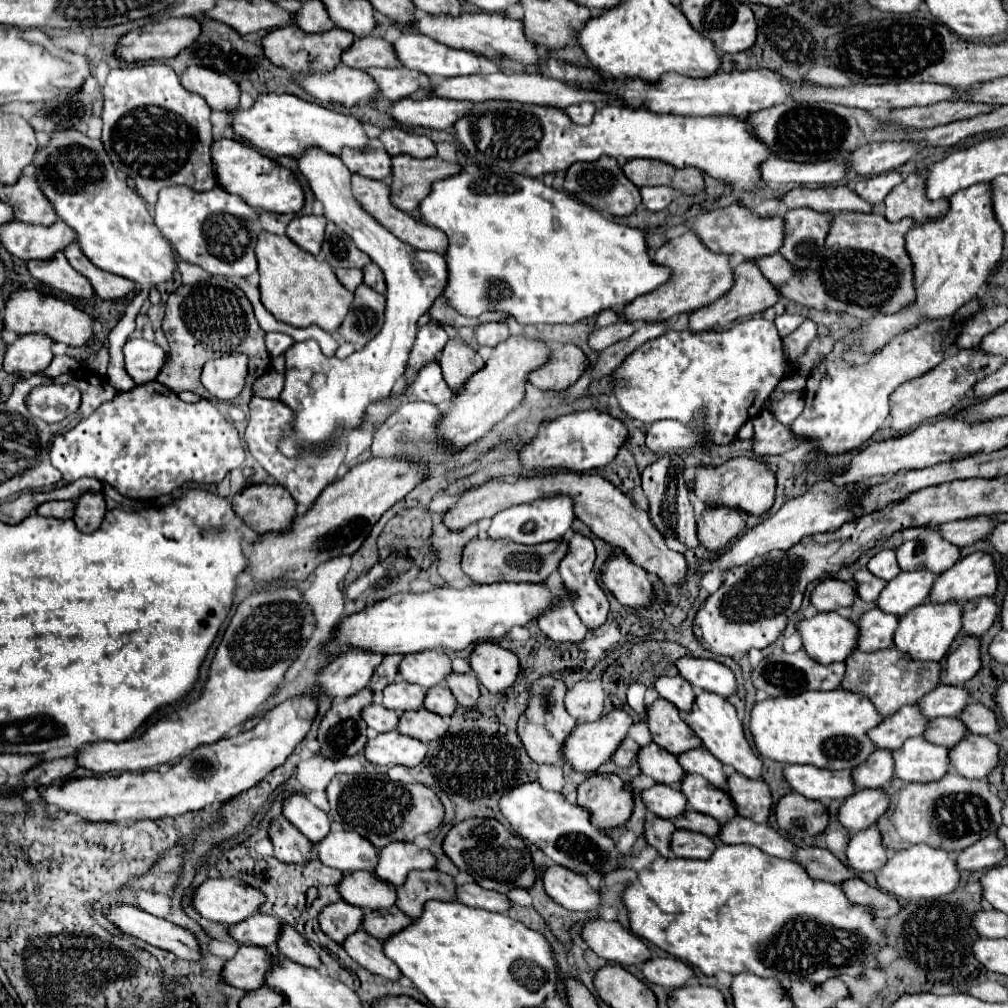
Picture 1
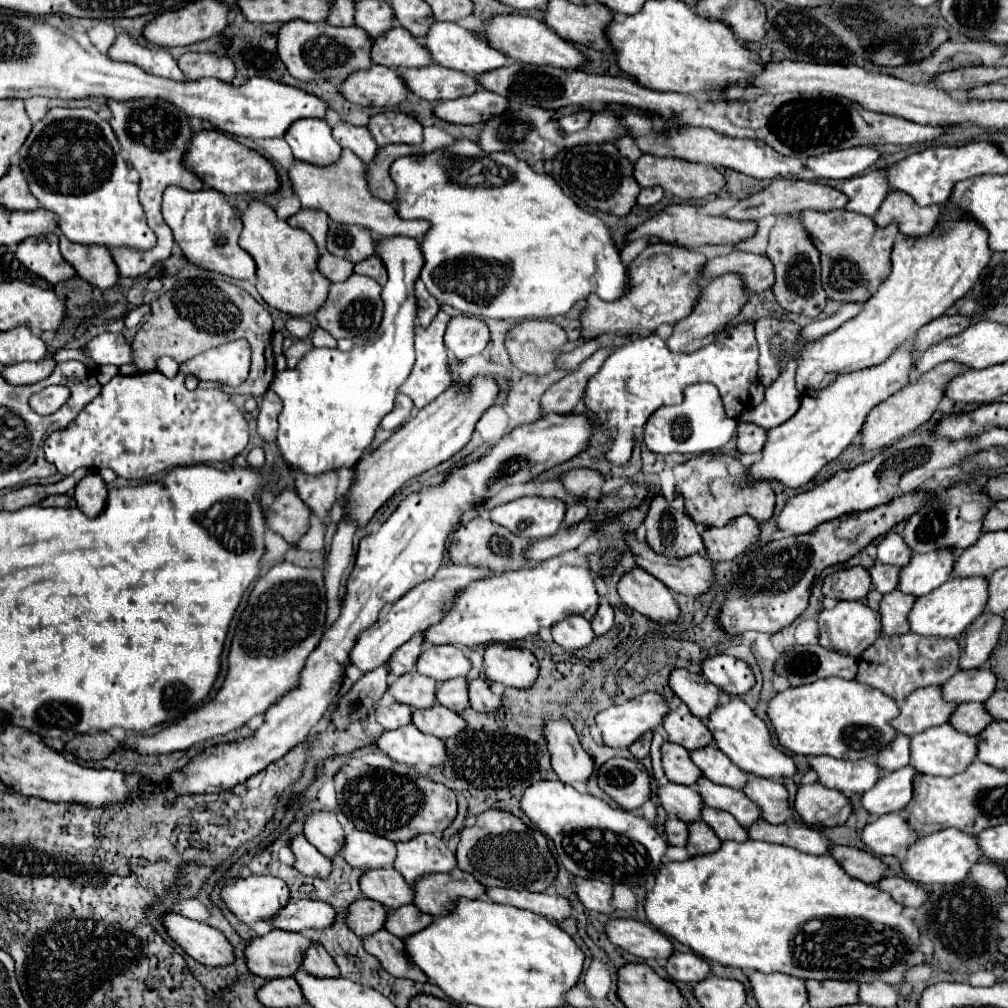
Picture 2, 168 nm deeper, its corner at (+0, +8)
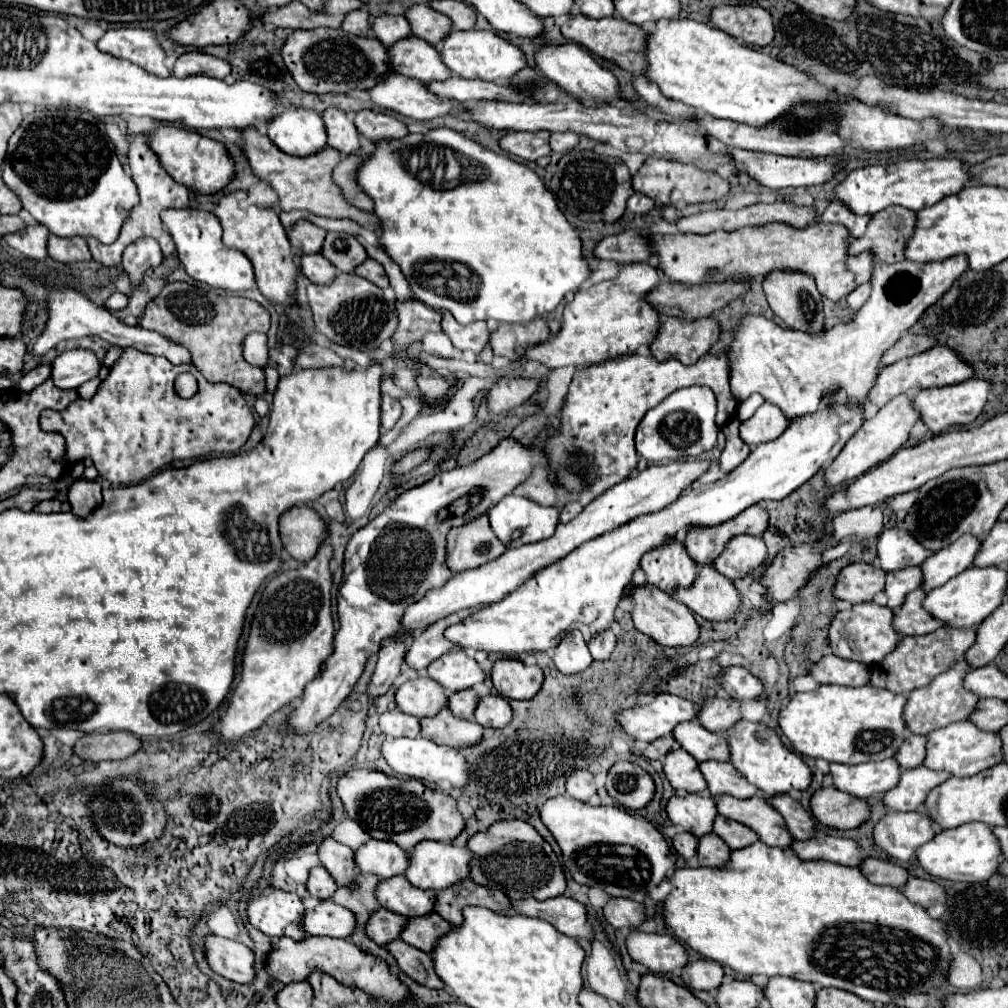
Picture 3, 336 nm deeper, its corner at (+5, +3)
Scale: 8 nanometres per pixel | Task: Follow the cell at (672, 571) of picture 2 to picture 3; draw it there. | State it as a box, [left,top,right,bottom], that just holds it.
[674,566,742,622]

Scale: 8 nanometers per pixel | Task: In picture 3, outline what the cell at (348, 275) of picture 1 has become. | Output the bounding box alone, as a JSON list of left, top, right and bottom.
[300,254,336,284]

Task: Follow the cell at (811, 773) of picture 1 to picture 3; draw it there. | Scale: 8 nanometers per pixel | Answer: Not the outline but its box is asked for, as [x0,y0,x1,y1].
[830,758,900,798]

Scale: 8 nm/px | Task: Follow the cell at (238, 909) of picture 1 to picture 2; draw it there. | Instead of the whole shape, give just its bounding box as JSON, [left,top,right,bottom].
[221,875,289,925]

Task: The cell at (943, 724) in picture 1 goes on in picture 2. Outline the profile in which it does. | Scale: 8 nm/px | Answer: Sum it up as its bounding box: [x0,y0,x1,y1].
[949,703,991,735]

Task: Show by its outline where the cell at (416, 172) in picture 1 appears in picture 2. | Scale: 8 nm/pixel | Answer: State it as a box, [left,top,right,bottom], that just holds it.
[369,143,423,203]

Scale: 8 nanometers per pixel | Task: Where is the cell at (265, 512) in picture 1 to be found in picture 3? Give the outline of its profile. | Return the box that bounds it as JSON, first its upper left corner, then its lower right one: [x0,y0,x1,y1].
[280,506,326,560]

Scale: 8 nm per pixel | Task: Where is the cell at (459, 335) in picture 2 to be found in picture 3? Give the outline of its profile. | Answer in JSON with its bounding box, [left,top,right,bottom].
[442,312,490,354]

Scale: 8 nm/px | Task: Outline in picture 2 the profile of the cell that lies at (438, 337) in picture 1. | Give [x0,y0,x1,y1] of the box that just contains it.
[415,279,439,327]

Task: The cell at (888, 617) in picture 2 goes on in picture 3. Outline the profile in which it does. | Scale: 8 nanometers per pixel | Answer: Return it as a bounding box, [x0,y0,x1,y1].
[894,590,944,634]

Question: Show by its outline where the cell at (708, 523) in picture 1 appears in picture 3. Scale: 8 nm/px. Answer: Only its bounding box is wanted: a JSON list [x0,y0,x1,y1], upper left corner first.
[714,536,768,580]

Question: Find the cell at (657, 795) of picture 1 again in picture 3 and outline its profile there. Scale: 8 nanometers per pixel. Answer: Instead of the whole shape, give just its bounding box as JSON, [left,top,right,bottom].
[666,794,718,838]

